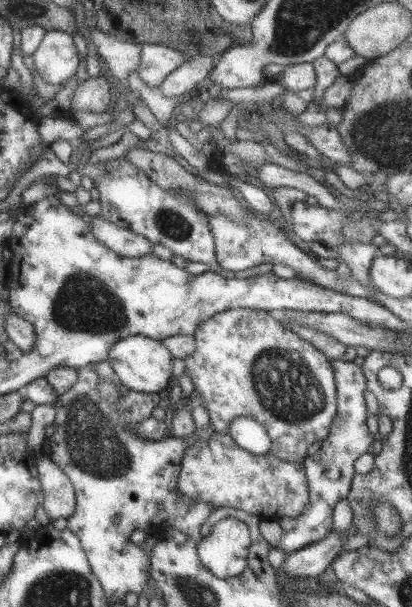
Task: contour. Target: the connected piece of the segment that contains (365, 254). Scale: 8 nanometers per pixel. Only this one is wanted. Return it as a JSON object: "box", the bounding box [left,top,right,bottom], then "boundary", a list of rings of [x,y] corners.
{"box":[335,241,378,287],"boundary":[[[343,241],[341,245],[335,246],[340,259],[347,263],[351,270],[351,275],[361,281],[367,287],[373,287],[369,274],[371,263],[376,257],[378,247],[372,242],[363,243],[359,241]]]}

